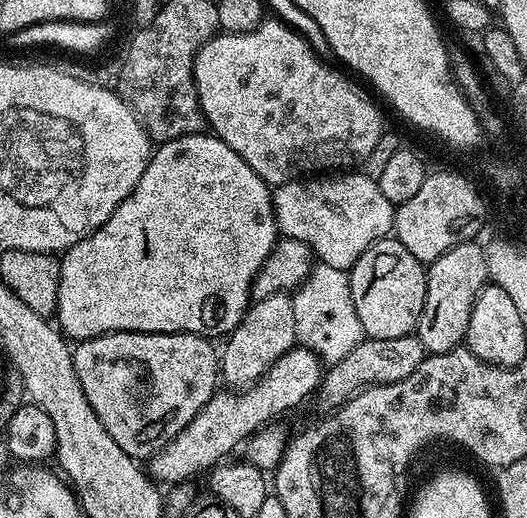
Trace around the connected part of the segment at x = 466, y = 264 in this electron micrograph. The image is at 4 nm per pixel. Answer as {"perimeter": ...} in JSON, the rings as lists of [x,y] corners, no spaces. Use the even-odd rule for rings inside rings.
{"perimeter":[[[480,242],[456,244],[446,250],[442,258],[427,265],[426,271],[426,302],[414,334],[420,339],[425,353],[449,352],[465,343],[474,302],[484,285],[489,283],[485,245]]]}

